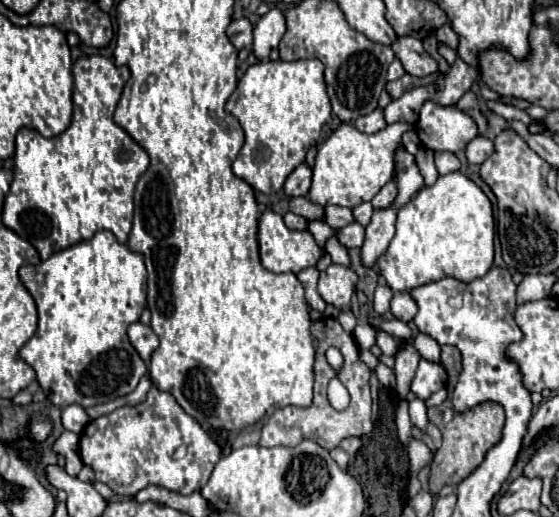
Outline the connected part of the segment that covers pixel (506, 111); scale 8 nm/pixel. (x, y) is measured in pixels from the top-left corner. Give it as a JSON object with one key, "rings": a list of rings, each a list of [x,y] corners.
{"rings":[[[490,100],[487,101],[487,106],[491,111],[503,117],[507,121],[516,119],[522,121],[527,125],[535,124],[539,122],[538,120],[529,117],[529,115],[527,115],[524,110],[520,110],[513,106],[509,106],[506,104],[502,104]]]}

